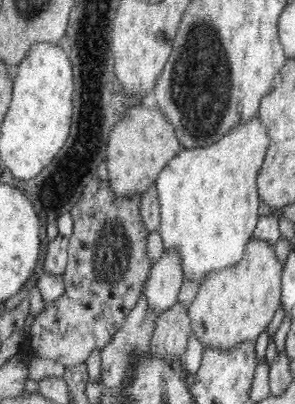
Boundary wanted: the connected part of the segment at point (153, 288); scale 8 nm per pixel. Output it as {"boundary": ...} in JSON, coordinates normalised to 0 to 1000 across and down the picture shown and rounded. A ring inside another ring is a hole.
{"boundary":[[[556,616],[546,639],[515,656],[492,705],[495,745],[529,782],[573,770],[603,748],[617,693],[614,626]]]}

